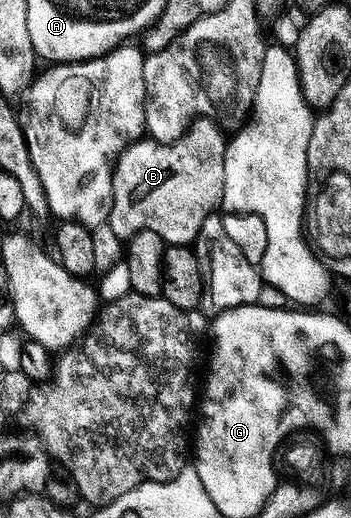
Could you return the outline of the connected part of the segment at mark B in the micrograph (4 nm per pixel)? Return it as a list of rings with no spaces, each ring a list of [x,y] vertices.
[[[195,118],[191,122],[180,137],[174,142],[155,142],[153,140],[139,140],[130,143],[125,151],[118,155],[118,161],[114,163],[114,179],[112,180],[112,212],[108,219],[108,227],[121,240],[129,240],[136,232],[147,230],[148,232],[156,232],[156,236],[160,236],[163,242],[172,246],[184,246],[193,243],[194,237],[200,232],[200,224],[204,224],[204,220],[208,215],[215,213],[222,205],[222,193],[224,192],[224,156],[226,155],[227,135],[222,135],[222,130],[217,121],[209,118]]]

